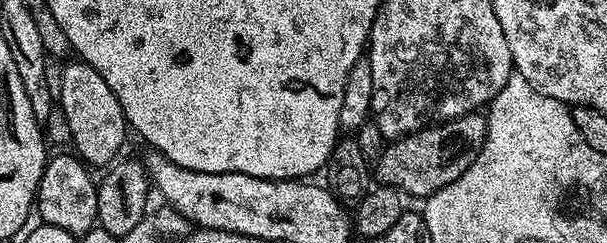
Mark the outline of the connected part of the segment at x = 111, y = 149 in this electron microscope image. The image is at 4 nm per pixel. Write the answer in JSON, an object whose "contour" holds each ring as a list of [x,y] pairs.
{"contour":[[[68,62],[61,73],[61,93],[57,96],[57,103],[58,106],[59,103],[63,106],[67,131],[75,146],[74,154],[92,168],[103,169],[116,162],[120,154],[118,151],[129,136],[129,124],[121,109],[121,101],[117,101],[113,89],[105,85],[105,77],[101,77],[101,73],[97,73],[97,69],[93,69],[88,63],[74,62]]]}

